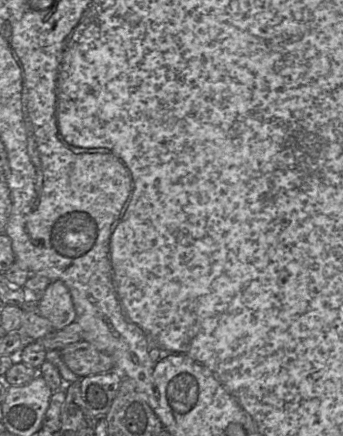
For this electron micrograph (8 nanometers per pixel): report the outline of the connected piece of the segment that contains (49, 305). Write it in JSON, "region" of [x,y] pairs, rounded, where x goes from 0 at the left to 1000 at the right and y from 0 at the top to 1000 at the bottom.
{"region":[[[149,644],[111,700],[111,718],[140,732],[160,757],[181,757],[222,734],[204,665],[181,644]]]}

